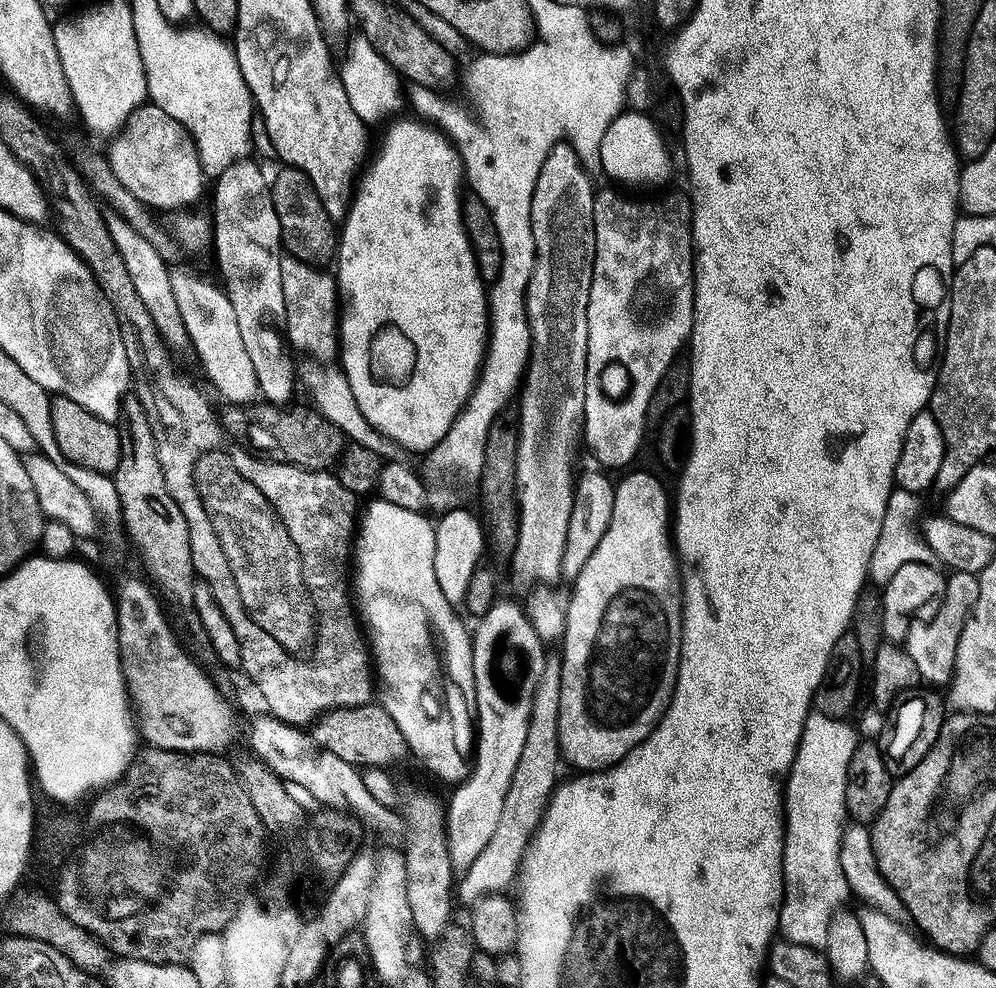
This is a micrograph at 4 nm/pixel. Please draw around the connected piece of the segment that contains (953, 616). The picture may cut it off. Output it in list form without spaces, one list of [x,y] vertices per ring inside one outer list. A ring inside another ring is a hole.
[[[967,570],[962,572],[952,572],[951,575],[945,579],[944,582],[944,596],[940,599],[940,608],[928,617],[927,620],[921,620],[919,622],[913,622],[910,626],[910,630],[906,634],[906,638],[902,642],[904,651],[910,654],[910,658],[914,658],[914,666],[918,666],[918,674],[921,681],[927,682],[929,685],[941,686],[949,683],[952,669],[956,663],[956,643],[960,637],[960,628],[963,626],[965,620],[968,619],[968,614],[971,612],[974,602],[978,598],[978,590],[980,589],[980,578],[975,572],[969,572]]]

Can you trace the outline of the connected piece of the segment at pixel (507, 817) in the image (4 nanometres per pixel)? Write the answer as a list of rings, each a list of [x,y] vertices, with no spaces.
[[[537,679],[535,696],[532,699],[531,720],[527,726],[526,742],[518,758],[506,798],[503,799],[501,817],[497,829],[486,844],[482,853],[463,873],[463,880],[456,890],[457,899],[465,906],[471,906],[487,894],[501,893],[517,879],[524,852],[536,832],[551,799],[557,780],[556,772],[560,763],[559,744],[557,742],[558,694],[561,692],[559,679]]]

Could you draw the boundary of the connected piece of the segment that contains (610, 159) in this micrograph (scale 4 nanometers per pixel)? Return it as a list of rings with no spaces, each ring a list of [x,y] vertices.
[[[624,110],[613,118],[606,134],[602,134],[600,167],[603,175],[620,184],[633,184],[636,188],[648,188],[651,184],[664,184],[672,172],[672,156],[664,145],[664,136],[656,124],[640,110]]]

